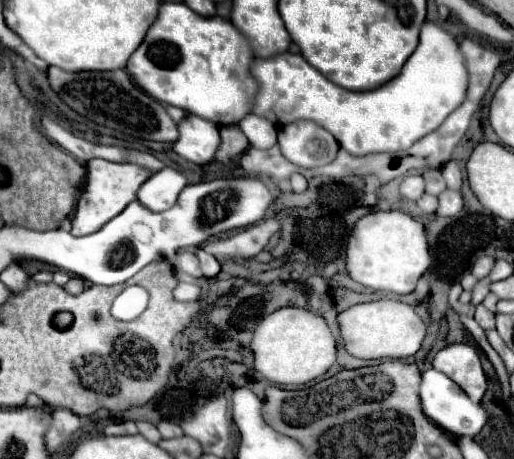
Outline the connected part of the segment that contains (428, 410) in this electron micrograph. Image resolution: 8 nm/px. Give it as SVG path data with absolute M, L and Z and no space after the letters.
M435 368L423 372L423 382L421 382L421 388L419 388L419 396L421 396L421 404L423 404L425 414L437 426L441 426L449 434L453 434L455 438L477 436L477 432L481 432L481 428L489 420L489 414L487 414L487 410L485 410L485 406L481 402L473 402L449 376L441 374Z

